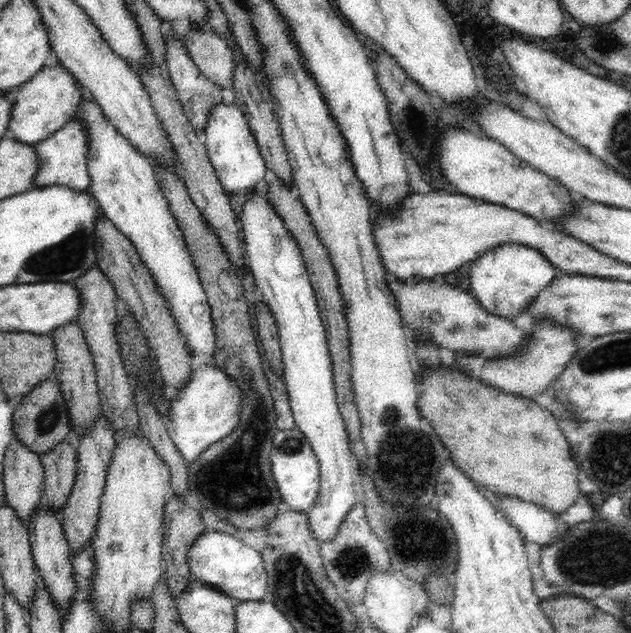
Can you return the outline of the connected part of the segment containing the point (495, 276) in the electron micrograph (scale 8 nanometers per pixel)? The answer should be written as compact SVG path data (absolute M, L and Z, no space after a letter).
M501 244L489 251L473 261L475 266L469 273L470 290L481 308L513 320L525 312L526 306L537 298L543 288L547 288L547 284L551 284L555 268L539 251L527 244Z

